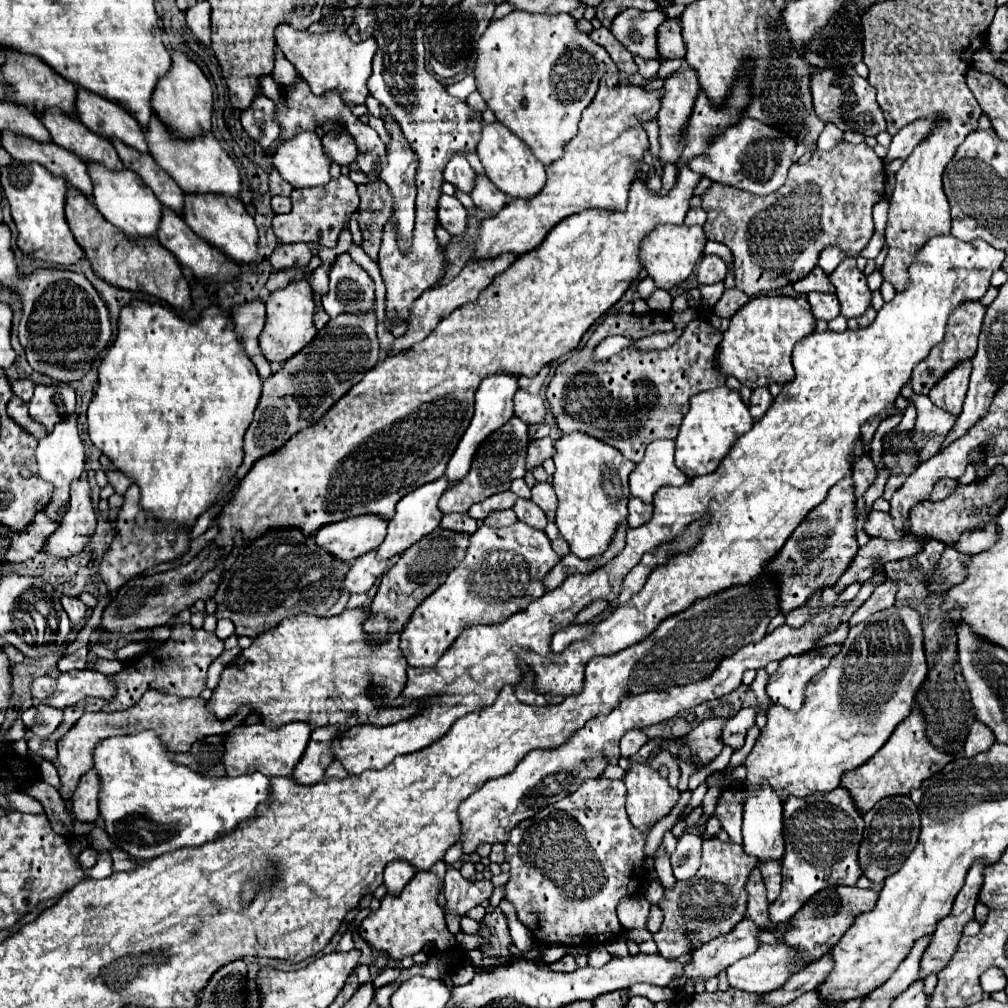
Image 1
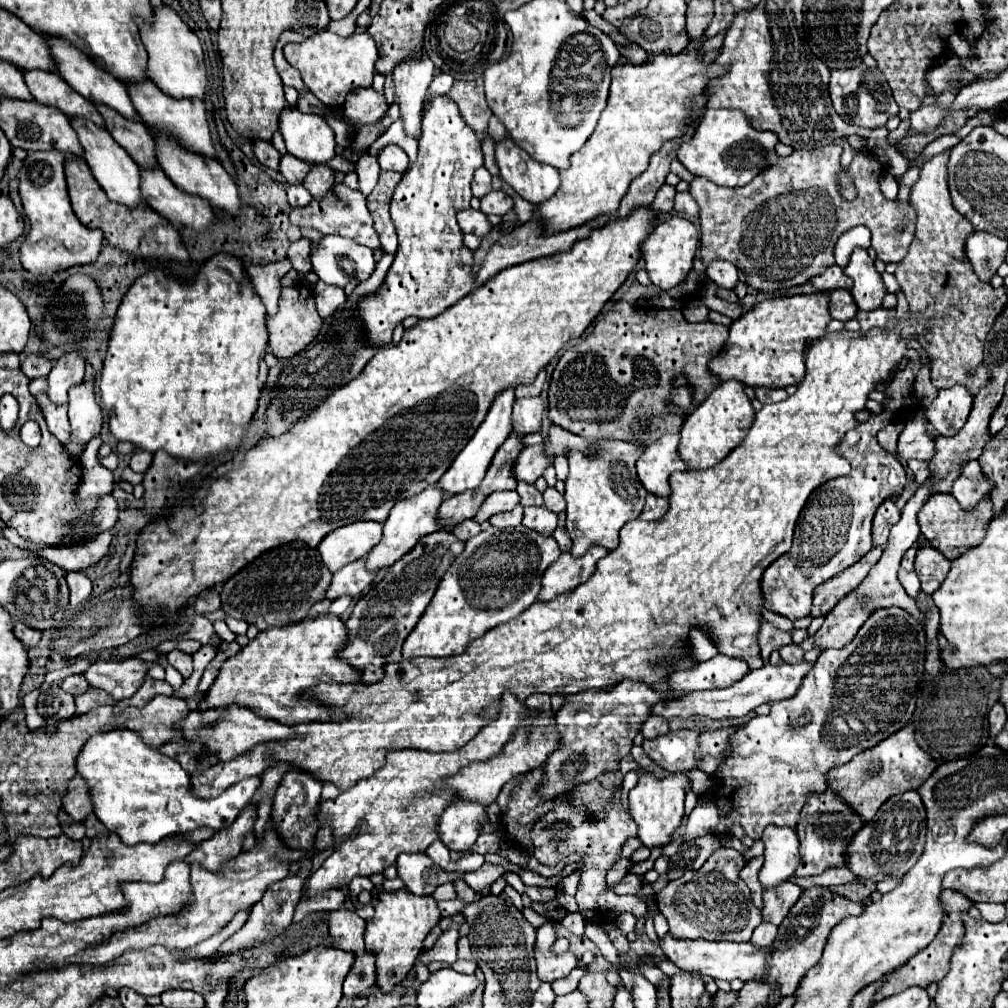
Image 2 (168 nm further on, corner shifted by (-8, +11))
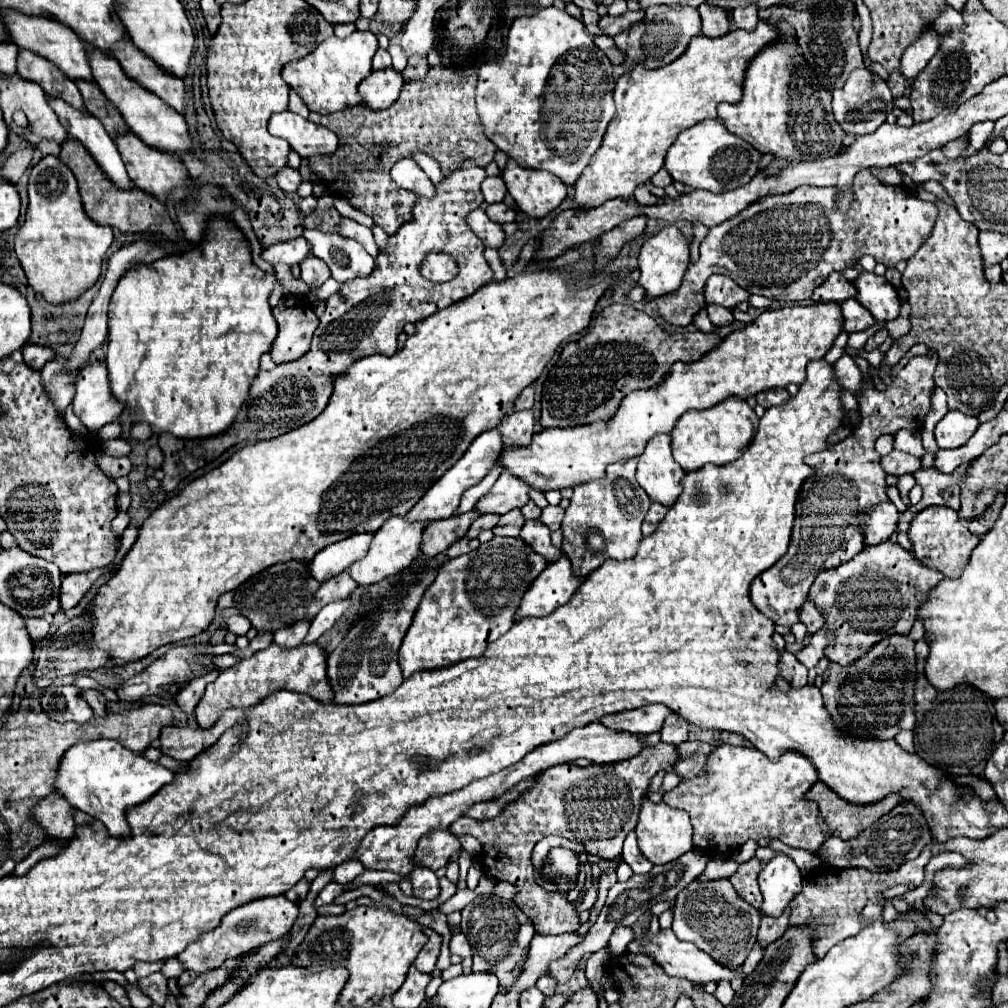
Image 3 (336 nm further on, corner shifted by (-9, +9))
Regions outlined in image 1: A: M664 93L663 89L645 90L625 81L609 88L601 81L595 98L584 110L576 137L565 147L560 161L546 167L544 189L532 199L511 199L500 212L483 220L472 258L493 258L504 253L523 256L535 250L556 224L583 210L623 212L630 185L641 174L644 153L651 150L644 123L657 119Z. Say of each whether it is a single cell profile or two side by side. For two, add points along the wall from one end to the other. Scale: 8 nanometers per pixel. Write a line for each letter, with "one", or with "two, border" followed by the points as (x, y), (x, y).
A: one

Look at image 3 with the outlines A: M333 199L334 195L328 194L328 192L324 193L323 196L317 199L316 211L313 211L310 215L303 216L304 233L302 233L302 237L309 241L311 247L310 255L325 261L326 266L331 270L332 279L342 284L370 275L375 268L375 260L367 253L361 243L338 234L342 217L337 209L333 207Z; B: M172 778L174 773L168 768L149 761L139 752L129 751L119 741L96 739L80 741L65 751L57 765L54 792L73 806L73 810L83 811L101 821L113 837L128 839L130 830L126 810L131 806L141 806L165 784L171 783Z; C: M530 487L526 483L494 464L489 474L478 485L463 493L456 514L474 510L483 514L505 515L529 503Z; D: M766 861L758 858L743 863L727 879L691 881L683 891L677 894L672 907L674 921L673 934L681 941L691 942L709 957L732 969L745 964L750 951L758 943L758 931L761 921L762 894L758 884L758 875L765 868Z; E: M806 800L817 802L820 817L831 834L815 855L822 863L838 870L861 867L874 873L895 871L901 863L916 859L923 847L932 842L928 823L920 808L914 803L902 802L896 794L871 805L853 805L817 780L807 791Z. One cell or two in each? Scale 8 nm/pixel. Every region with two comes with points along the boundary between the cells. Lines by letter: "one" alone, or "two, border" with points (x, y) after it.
A: two, border (304, 230), (308, 228), (337, 233)
B: one
C: two, border (503, 470), (488, 491), (472, 506), (473, 509)
D: two, border (728, 878), (732, 888), (757, 909)
E: two, border (901, 802), (899, 801), (885, 814), (852, 838), (843, 840), (839, 836), (831, 835)

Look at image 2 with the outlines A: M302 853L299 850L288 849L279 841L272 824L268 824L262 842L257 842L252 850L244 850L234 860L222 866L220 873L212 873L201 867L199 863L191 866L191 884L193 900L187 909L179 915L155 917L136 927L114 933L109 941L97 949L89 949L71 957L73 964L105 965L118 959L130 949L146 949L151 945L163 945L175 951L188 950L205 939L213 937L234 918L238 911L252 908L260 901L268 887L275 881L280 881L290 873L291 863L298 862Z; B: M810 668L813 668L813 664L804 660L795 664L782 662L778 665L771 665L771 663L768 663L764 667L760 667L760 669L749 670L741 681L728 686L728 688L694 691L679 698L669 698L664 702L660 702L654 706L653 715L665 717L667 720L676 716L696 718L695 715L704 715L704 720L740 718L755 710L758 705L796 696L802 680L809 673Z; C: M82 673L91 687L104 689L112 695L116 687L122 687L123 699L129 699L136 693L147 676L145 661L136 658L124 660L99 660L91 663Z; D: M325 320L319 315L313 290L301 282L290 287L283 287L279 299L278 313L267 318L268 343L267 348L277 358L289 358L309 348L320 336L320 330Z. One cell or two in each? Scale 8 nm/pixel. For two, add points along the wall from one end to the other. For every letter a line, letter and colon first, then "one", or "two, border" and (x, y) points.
A: one
B: one
C: one
D: one

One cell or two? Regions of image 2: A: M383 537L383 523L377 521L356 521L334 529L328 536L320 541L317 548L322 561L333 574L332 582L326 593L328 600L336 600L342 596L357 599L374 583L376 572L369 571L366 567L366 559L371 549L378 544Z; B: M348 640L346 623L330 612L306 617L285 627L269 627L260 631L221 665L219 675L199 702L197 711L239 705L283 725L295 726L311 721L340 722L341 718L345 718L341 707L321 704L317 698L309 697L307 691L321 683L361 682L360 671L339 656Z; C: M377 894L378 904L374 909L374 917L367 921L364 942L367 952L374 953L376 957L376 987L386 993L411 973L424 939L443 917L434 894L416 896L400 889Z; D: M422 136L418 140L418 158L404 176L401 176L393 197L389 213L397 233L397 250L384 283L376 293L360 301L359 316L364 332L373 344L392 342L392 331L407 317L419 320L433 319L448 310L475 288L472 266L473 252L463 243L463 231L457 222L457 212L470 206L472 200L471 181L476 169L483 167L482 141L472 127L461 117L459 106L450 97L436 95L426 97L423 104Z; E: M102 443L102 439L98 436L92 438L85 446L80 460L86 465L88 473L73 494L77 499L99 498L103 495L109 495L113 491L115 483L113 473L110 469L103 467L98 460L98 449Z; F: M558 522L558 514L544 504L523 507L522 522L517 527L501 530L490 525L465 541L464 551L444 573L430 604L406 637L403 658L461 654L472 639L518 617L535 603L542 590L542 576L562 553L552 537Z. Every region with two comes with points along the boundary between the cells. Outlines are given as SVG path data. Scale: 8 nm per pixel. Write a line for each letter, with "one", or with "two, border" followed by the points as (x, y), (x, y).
A: two, border (364, 558), (360, 557), (348, 562), (333, 574)
B: one
C: one
D: one
E: one
F: two, border (521, 524), (534, 528), (545, 535), (551, 534)

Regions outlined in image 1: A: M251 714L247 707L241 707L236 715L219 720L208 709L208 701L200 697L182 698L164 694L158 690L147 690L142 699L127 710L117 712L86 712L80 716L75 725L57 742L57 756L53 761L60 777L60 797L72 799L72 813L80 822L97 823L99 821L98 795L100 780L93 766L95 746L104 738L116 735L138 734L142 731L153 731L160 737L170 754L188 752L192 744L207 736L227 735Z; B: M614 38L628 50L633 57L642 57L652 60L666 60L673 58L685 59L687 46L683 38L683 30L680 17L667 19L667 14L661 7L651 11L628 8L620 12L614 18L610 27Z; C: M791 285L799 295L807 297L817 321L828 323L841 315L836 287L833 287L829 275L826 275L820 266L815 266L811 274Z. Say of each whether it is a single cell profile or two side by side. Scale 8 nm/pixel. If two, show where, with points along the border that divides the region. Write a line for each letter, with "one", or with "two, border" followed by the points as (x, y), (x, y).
A: two, border (91, 769), (77, 782), (71, 797)
B: two, border (667, 19), (658, 28), (656, 35), (658, 53), (661, 59)
C: two, border (835, 293), (810, 291), (805, 295)

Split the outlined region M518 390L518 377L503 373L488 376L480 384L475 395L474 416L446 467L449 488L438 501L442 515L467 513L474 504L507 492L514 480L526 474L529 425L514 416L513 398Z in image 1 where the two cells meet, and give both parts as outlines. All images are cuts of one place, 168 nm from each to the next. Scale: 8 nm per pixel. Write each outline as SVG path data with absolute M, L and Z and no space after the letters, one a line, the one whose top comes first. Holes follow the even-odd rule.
M498 373L493 376L488 376L482 381L475 395L474 416L446 467L445 477L448 485L457 484L466 478L474 455L476 451L478 451L478 447L481 446L493 432L496 432L499 428L503 428L504 424L508 423L509 418L512 418L514 415L513 398L518 390L517 376Z
M517 416L508 419L508 423L503 428L493 432L490 437L478 447L474 455L472 465L468 475L464 480L449 488L444 492L438 501L438 508L442 515L453 513L467 513L470 507L495 494L510 490L512 482L518 478L523 478L525 472L525 456L529 444L529 425L522 422Z

